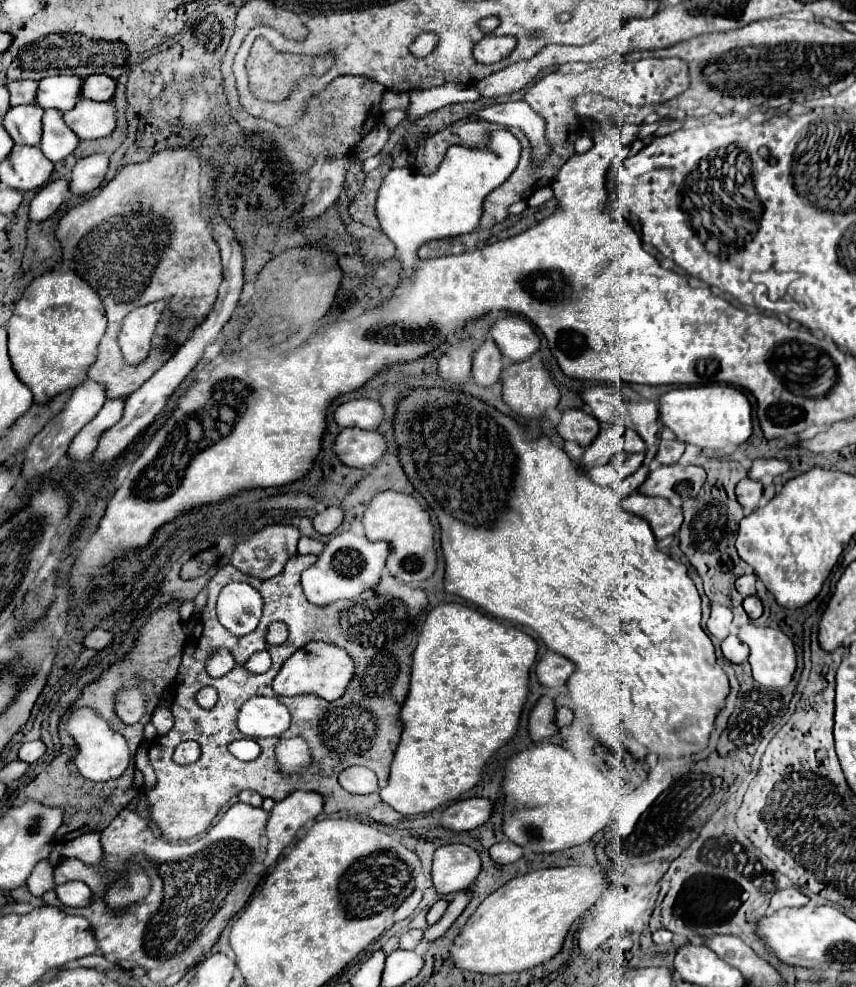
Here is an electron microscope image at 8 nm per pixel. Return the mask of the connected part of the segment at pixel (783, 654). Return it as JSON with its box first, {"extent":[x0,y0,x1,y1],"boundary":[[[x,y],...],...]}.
{"extent":[737,626,797,688],"boundary":[[[741,626],[737,632],[739,640],[749,644],[749,664],[753,678],[771,688],[785,688],[797,670],[797,652],[789,636],[775,628],[763,626]]]}

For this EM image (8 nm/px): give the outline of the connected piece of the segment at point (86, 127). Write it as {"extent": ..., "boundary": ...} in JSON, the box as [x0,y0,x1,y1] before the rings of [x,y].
{"extent":[65,100,117,140],"boundary":[[[81,100],[73,110],[65,112],[67,126],[83,140],[109,136],[117,126],[117,108],[113,102]]]}

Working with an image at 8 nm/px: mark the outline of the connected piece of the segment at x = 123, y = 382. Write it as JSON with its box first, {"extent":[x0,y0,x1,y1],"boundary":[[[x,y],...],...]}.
{"extent":[57,148,221,398],"boundary":[[[167,148],[155,152],[149,160],[141,164],[131,164],[121,168],[107,186],[103,186],[93,198],[71,208],[59,222],[57,238],[63,244],[63,262],[65,262],[63,266],[81,274],[81,278],[85,278],[97,290],[107,310],[109,326],[99,342],[97,358],[87,370],[87,376],[91,380],[105,384],[107,398],[127,396],[135,392],[169,358],[167,354],[163,354],[163,338],[169,332],[167,324],[161,326],[161,340],[153,340],[151,352],[143,362],[129,364],[119,354],[119,344],[117,344],[119,326],[121,320],[133,308],[149,304],[153,300],[167,300],[167,304],[175,314],[193,314],[191,318],[187,318],[185,332],[191,330],[213,310],[213,304],[217,300],[217,288],[221,284],[221,258],[219,258],[219,246],[211,236],[211,228],[203,218],[199,172],[201,172],[199,156],[191,148]]]}

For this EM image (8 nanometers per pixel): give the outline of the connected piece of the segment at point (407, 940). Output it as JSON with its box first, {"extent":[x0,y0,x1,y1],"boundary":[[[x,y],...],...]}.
{"extent":[400,930,423,950],"boundary":[[[409,930],[400,937],[400,948],[407,948],[407,950],[413,950],[421,942],[423,938],[423,930]]]}

